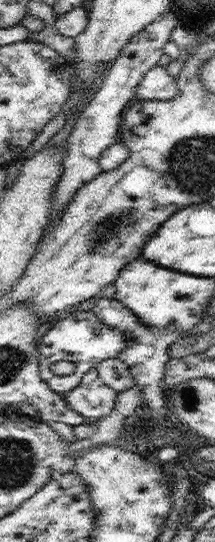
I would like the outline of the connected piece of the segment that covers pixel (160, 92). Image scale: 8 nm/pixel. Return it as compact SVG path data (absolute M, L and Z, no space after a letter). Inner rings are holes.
M157 65L143 77L142 84L138 86L135 100L171 100L179 93L178 79L173 78L167 72L166 67Z

